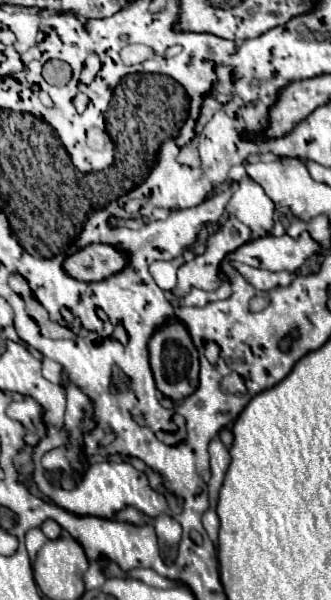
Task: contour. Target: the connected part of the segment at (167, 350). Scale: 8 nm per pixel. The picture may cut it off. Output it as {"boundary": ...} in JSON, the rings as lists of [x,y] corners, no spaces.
{"boundary":[[[168,321],[148,343],[150,349],[150,367],[154,373],[154,381],[158,391],[172,401],[182,401],[192,395],[198,387],[198,351],[186,331],[186,327],[178,321]]]}

